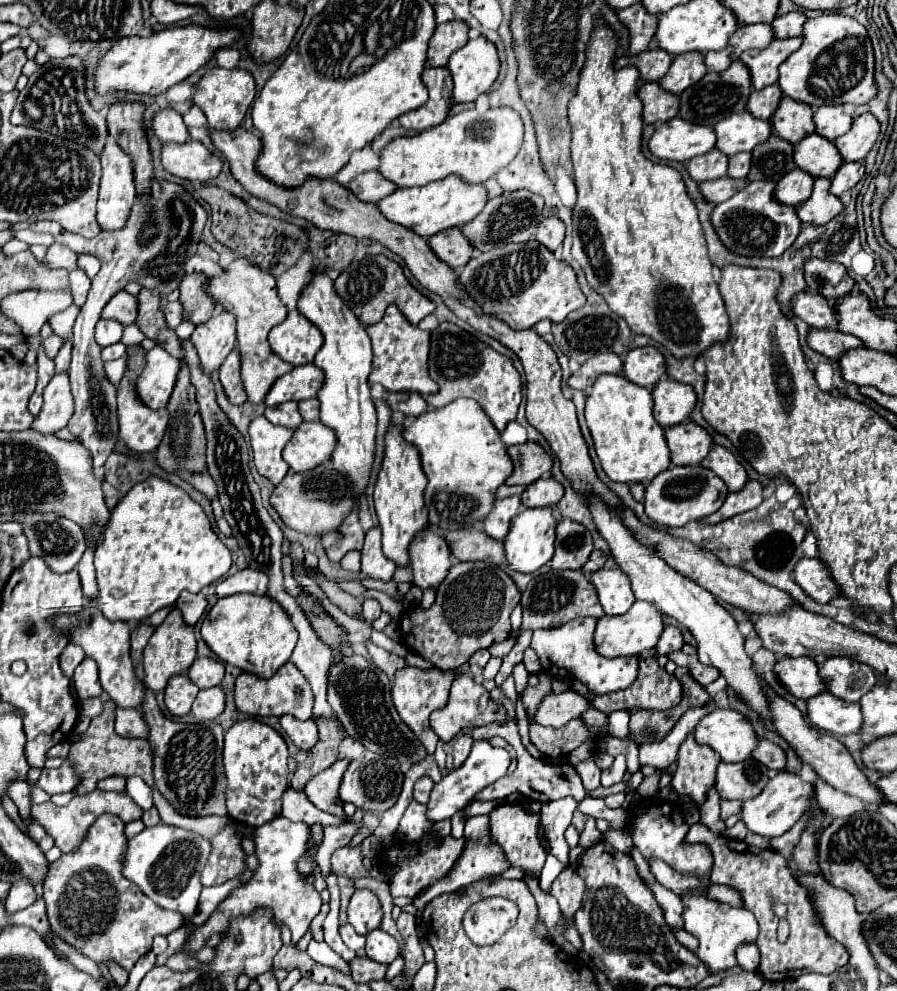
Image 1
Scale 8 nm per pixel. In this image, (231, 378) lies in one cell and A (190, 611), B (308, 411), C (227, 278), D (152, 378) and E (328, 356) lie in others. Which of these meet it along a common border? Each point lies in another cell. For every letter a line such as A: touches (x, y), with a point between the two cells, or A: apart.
A: apart
B: apart
C: touches (240, 373)
D: apart
E: apart

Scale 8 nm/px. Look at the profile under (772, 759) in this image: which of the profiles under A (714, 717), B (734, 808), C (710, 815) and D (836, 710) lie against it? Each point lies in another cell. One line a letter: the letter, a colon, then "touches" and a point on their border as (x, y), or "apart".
A: touches (755, 748)
B: apart
C: apart
D: apart

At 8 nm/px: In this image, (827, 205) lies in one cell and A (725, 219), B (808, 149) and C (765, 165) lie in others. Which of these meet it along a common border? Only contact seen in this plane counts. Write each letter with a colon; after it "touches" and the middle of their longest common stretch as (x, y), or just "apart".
A: touches (797, 214)
B: touches (823, 176)
C: apart

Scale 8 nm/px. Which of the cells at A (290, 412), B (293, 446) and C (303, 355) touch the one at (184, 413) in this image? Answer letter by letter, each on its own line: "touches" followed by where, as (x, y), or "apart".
A: apart
B: apart
C: apart

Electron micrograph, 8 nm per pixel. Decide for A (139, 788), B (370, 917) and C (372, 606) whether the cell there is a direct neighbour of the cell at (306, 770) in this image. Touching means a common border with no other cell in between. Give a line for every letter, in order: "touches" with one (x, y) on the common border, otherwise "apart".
A: apart
B: apart
C: apart

